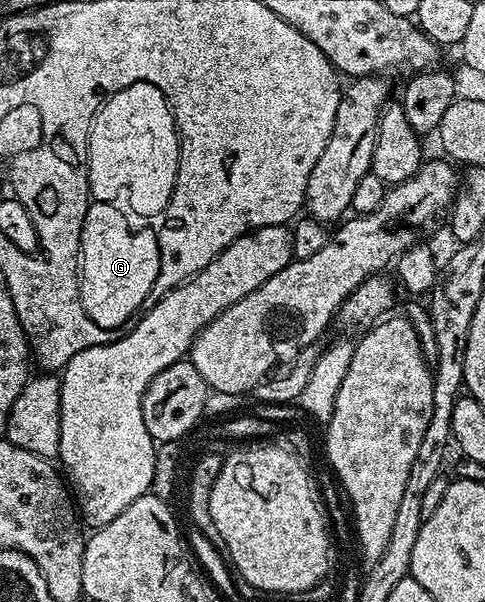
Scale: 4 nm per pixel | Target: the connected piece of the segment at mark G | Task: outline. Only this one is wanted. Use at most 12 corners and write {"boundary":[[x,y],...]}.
{"boundary":[[89,206],[81,303],[120,331],[154,293],[155,232]]}

